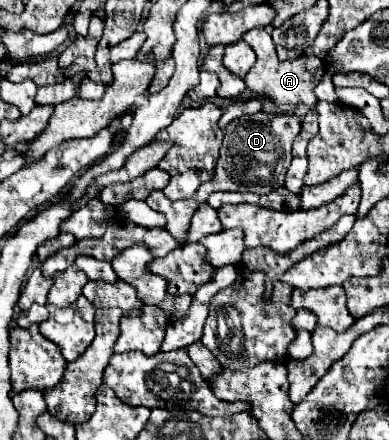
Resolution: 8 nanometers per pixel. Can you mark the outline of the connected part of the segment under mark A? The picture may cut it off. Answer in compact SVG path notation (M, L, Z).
M251 29L243 35L243 41L255 51L257 61L251 67L249 75L245 75L245 85L255 93L255 95L267 95L271 97L281 109L293 109L297 105L307 105L307 107L315 107L317 97L313 93L313 89L319 85L319 81L323 79L325 73L325 65L319 59L313 57L297 57L297 59L289 59L289 61L281 61L275 53L275 45L273 39L269 35L267 29Z

